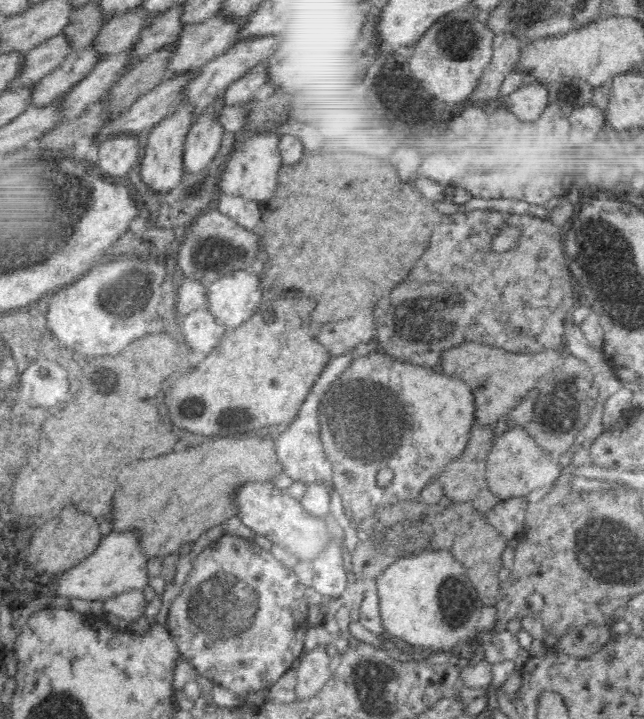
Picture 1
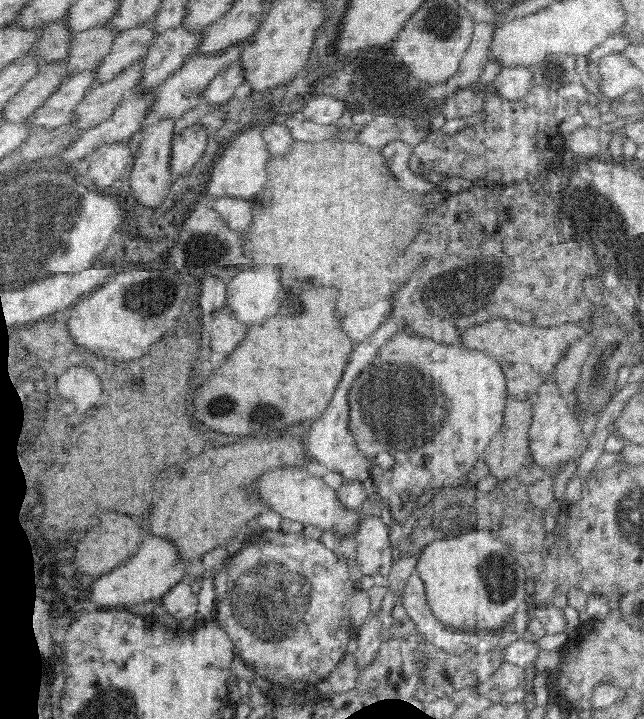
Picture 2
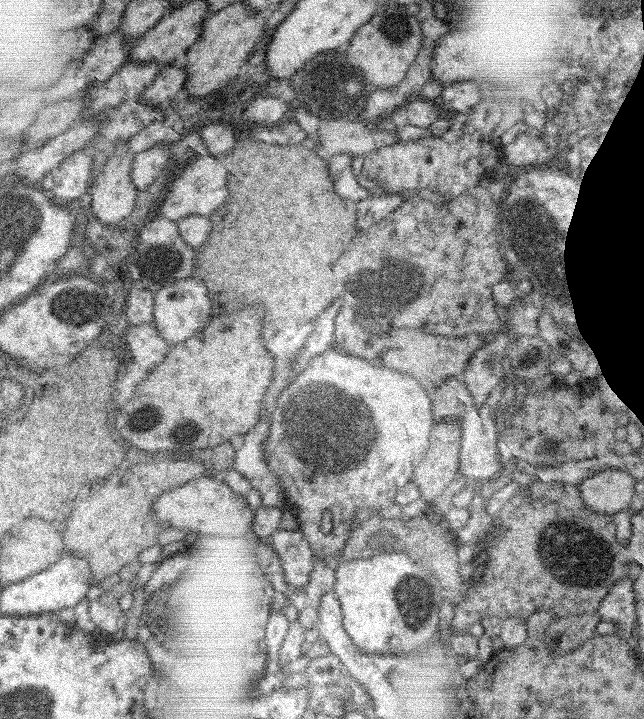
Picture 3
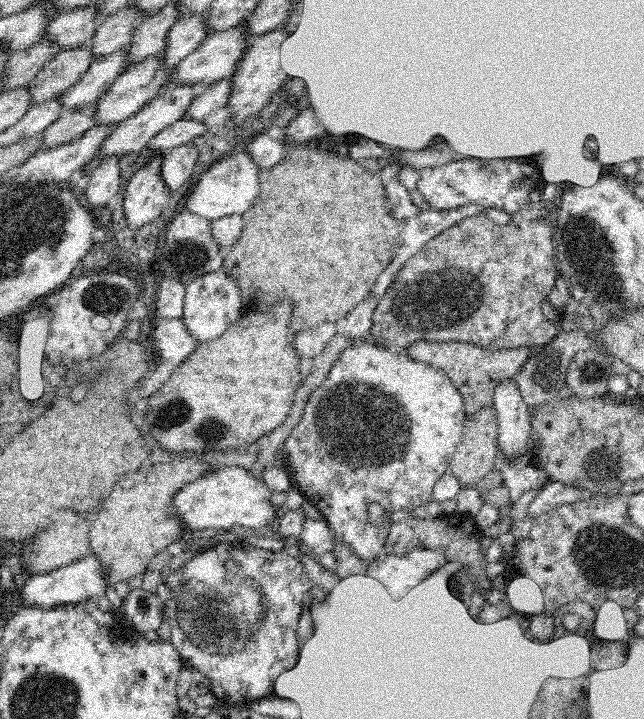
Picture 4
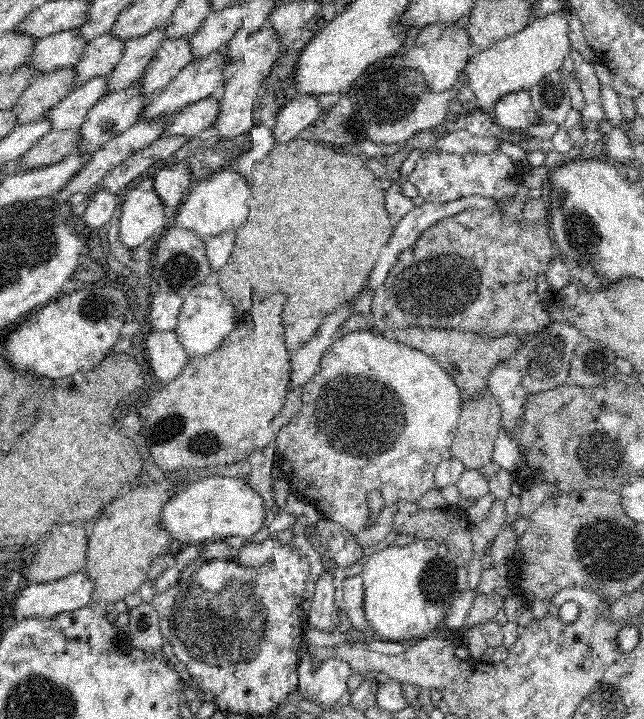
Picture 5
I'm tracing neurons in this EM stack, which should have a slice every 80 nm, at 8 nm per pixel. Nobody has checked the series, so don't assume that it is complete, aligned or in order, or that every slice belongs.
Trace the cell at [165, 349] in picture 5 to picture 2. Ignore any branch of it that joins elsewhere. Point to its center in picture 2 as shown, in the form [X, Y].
[226, 333]

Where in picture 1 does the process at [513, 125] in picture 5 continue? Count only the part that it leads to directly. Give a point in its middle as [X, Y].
[530, 100]

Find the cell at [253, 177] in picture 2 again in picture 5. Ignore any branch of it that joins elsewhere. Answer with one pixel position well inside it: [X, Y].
[225, 202]

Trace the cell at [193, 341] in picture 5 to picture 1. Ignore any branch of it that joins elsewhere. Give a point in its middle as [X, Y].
[235, 298]

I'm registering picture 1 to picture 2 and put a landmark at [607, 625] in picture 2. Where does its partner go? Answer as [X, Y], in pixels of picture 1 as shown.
[556, 653]

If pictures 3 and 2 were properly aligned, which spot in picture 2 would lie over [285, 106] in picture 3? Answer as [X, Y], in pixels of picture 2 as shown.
[334, 105]

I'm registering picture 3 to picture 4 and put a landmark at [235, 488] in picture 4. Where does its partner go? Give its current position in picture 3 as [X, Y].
[201, 494]

